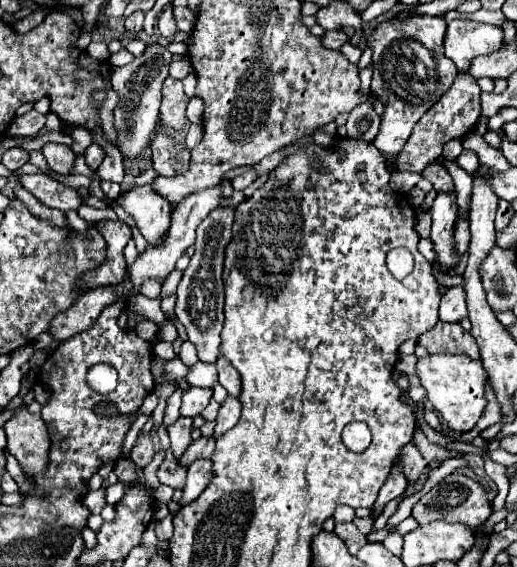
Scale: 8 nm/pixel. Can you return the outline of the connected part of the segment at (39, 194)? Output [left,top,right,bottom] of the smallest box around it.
[20,174,80,210]

